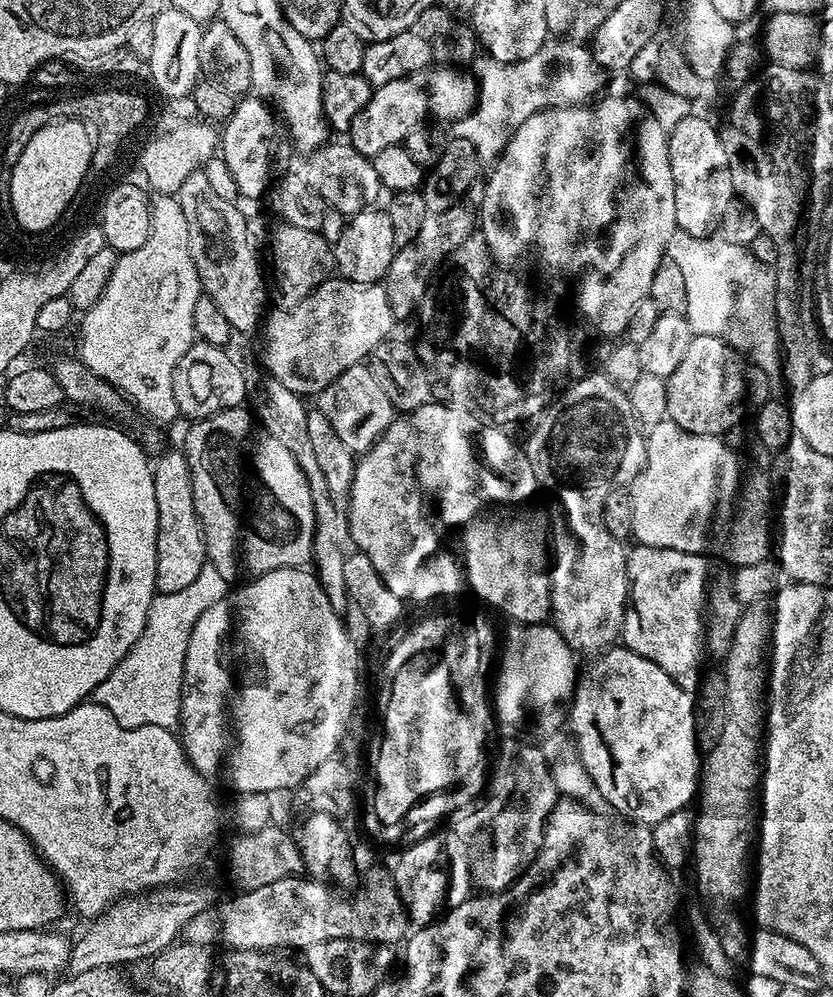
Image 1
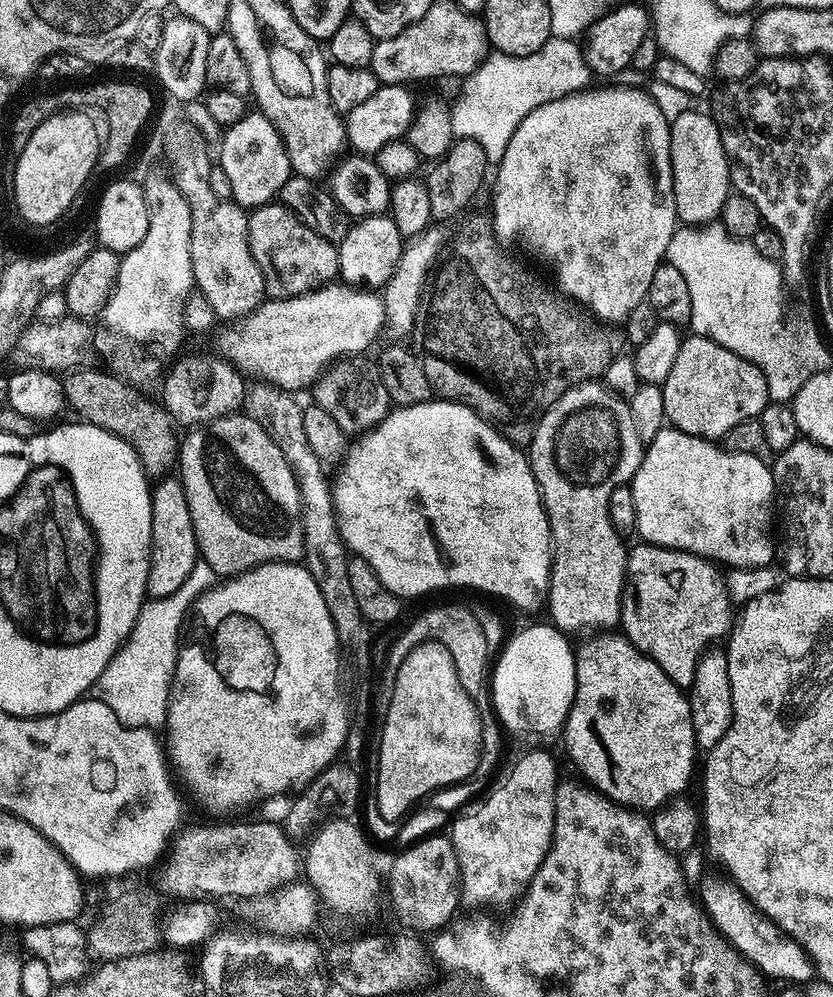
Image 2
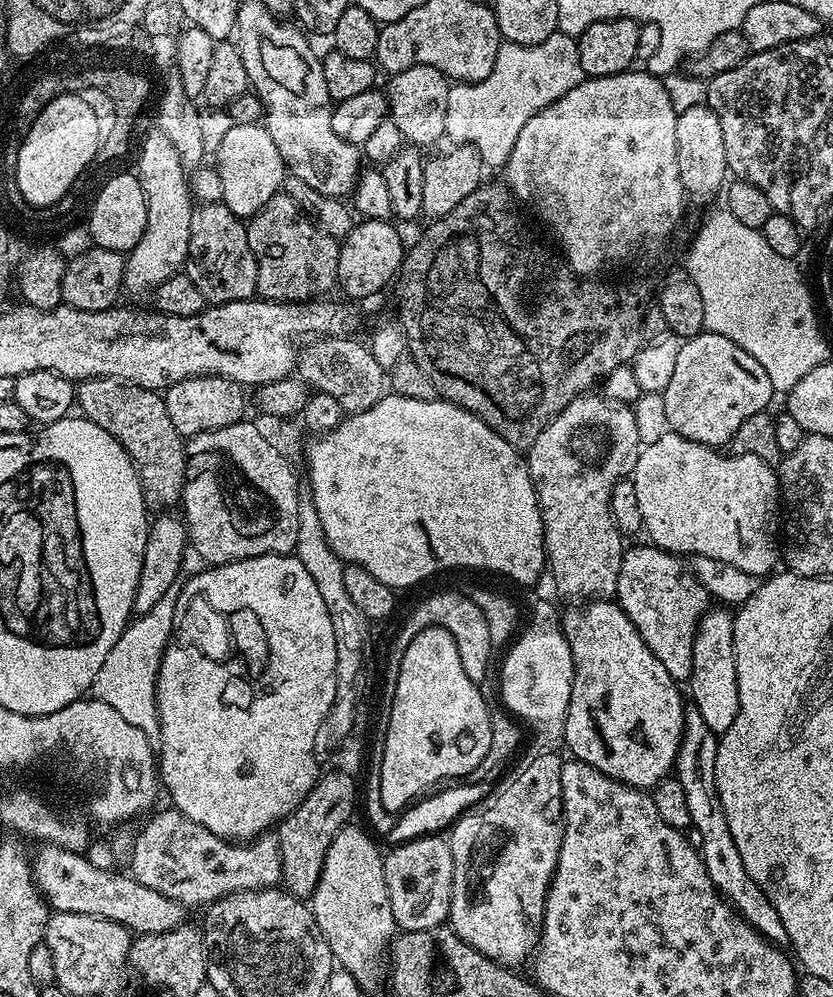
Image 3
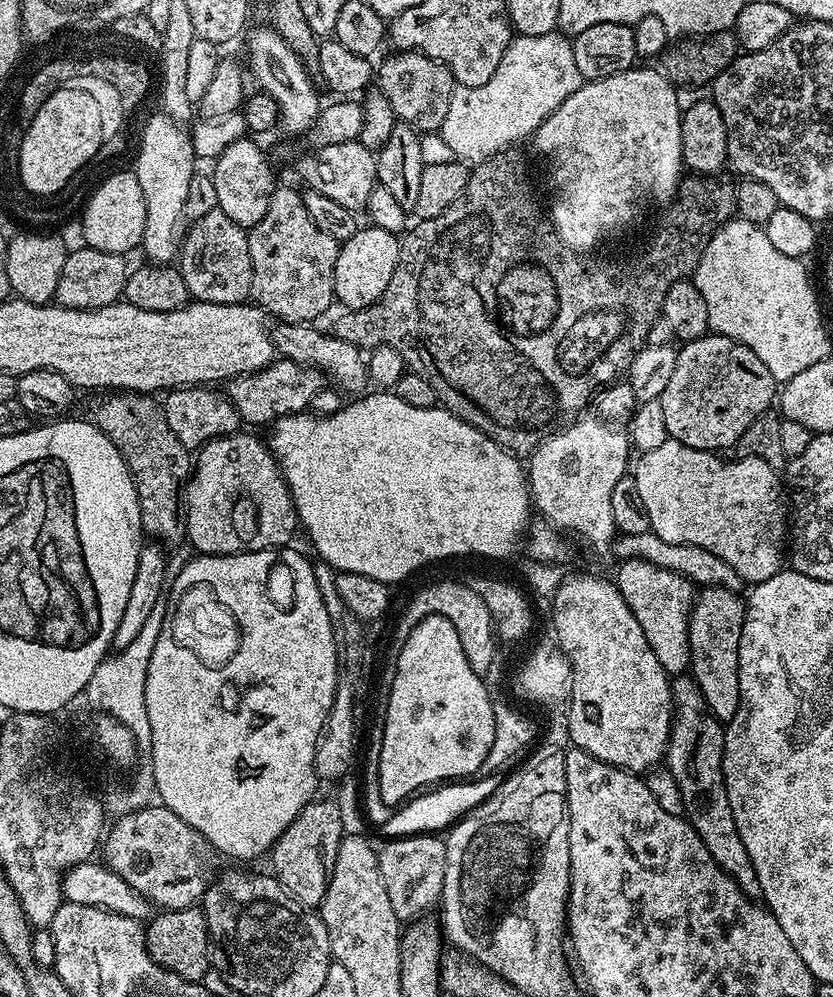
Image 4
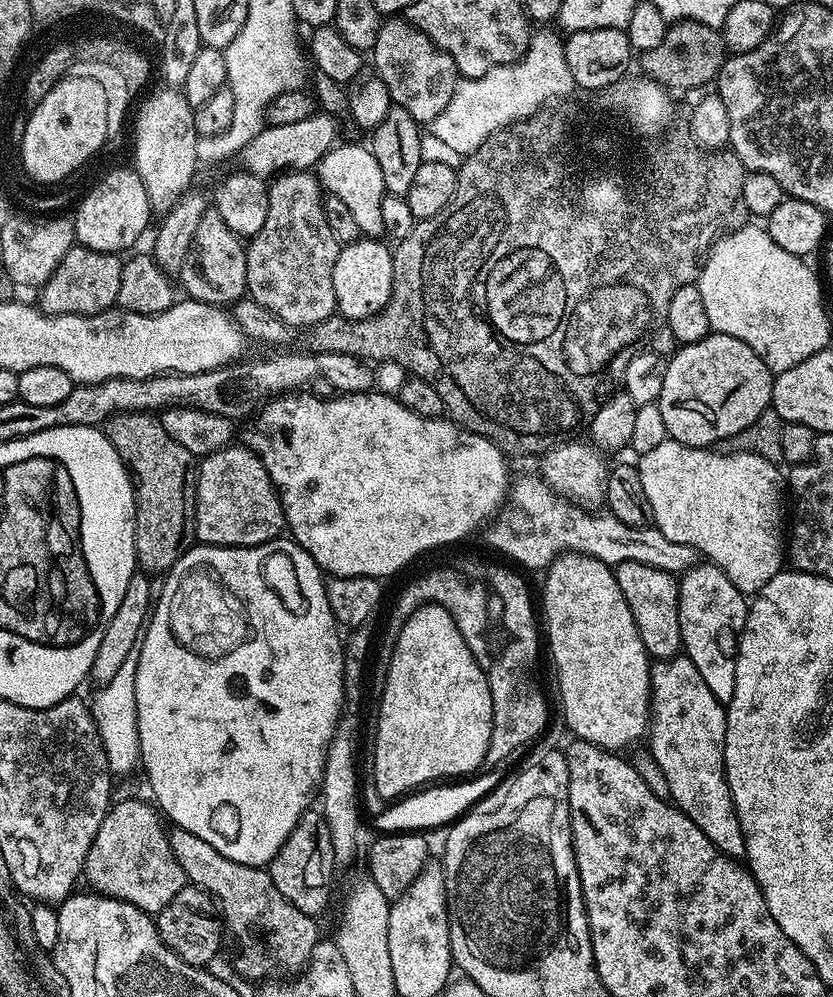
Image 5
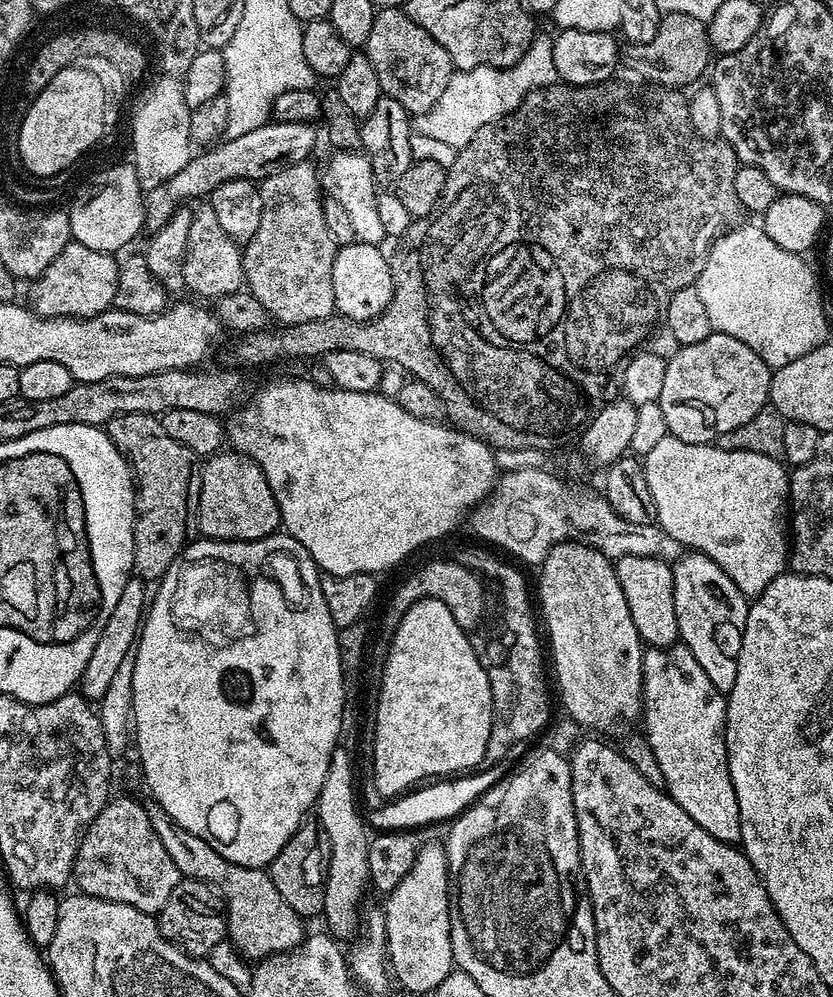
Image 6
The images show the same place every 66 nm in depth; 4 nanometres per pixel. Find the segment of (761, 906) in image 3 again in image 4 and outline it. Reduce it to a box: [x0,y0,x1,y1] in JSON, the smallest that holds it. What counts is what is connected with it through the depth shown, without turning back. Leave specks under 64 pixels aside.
[666,674,760,898]

